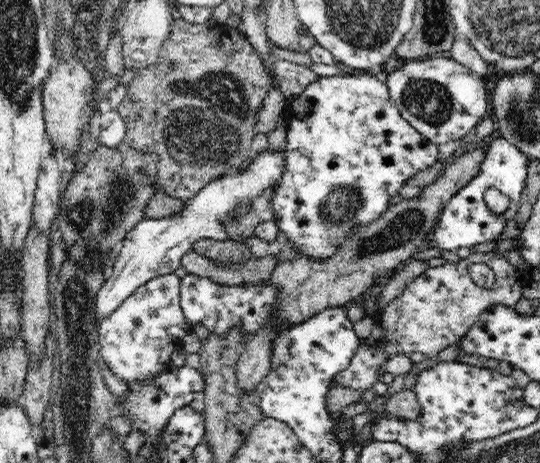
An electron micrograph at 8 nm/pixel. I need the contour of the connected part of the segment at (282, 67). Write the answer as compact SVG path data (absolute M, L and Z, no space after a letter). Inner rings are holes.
M279 60L274 64L276 78L279 83L279 90L287 99L299 96L309 84L317 82L319 75L312 72L310 68L298 66L297 64Z

